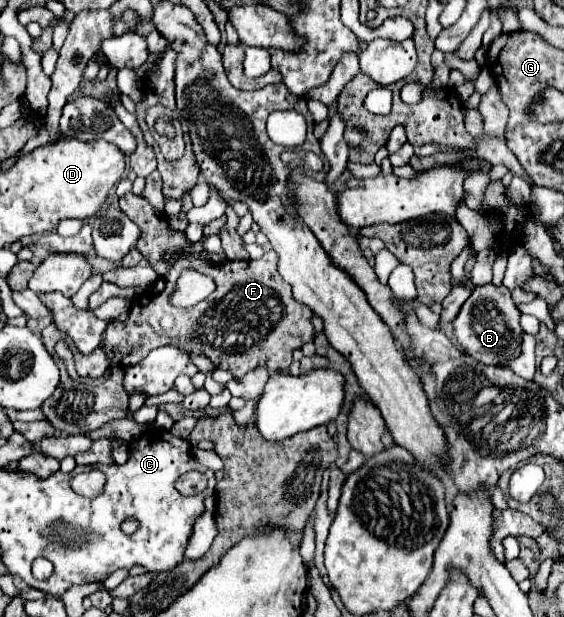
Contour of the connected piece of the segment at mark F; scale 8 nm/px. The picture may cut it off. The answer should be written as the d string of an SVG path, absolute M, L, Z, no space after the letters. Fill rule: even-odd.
M265 253L257 261L249 261L249 267L239 267L235 261L223 261L211 265L199 257L179 259L165 277L159 277L151 289L141 293L131 307L131 315L125 323L111 321L101 337L101 349L107 353L111 367L129 367L147 357L149 351L163 345L177 345L187 355L205 355L217 369L225 369L235 377L243 377L247 371L265 365L271 371L287 371L293 361L293 351L313 341L315 329L311 323L311 309L297 303L289 285L277 271L277 255ZM183 267L191 267L207 273L215 279L217 289L201 303L181 309L169 303L169 295L175 289L175 281Z

